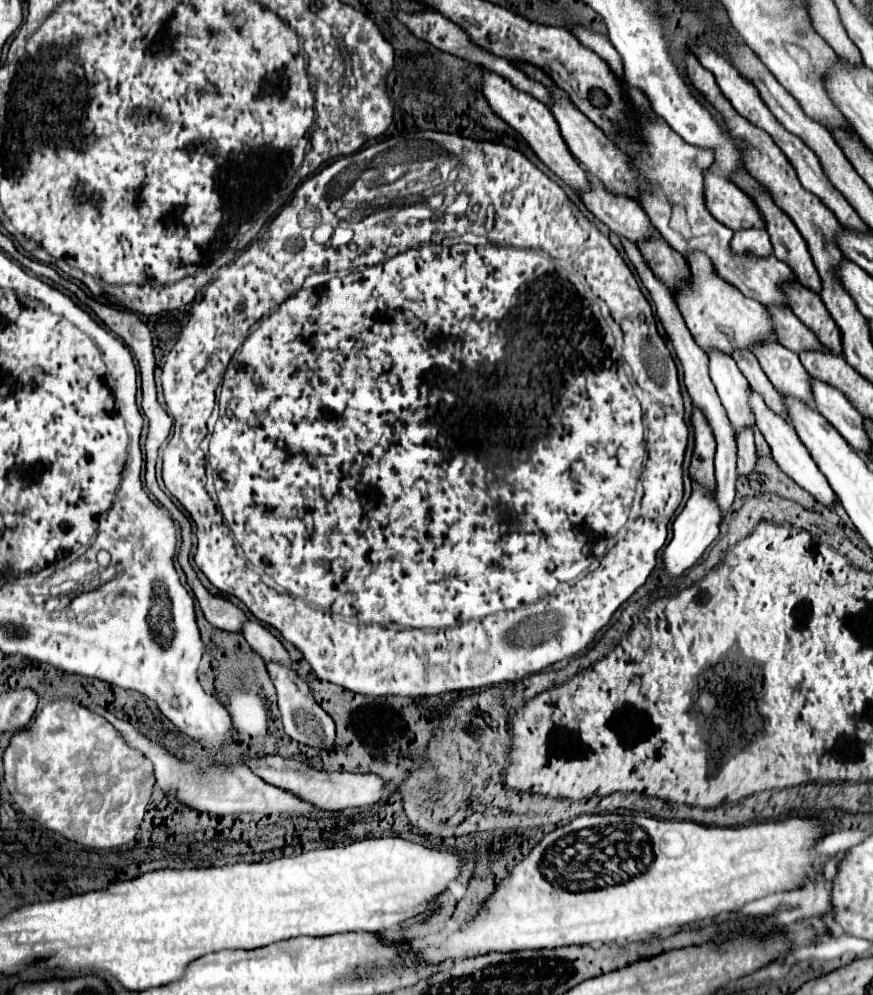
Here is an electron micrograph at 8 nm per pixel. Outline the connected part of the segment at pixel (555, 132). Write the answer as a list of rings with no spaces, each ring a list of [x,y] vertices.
[[[483,68],[481,74],[483,74],[483,94],[485,94],[491,110],[501,120],[505,120],[513,130],[517,130],[527,140],[527,144],[533,148],[533,152],[541,158],[541,162],[547,168],[551,168],[565,184],[569,184],[573,190],[589,190],[591,188],[589,180],[587,180],[585,172],[581,170],[581,166],[571,156],[565,140],[561,138],[559,126],[557,126],[553,114],[549,112],[549,108],[545,104],[541,104],[539,100],[535,100],[531,94],[515,90],[515,86],[507,78],[497,76],[495,72],[491,72],[487,68]]]

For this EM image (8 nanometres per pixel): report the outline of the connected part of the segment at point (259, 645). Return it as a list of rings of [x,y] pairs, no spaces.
[[[247,620],[243,622],[241,628],[245,640],[249,642],[249,646],[267,662],[267,660],[279,660],[283,664],[289,662],[289,654],[283,648],[283,644],[269,632],[267,626],[259,624],[257,620]]]

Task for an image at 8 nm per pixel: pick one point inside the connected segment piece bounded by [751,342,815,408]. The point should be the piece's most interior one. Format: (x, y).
(782, 366)

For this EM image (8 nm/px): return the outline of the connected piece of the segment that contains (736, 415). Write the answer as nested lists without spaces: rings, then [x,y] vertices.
[[[707,352],[709,356],[709,372],[711,380],[717,388],[717,394],[721,398],[723,408],[727,410],[727,416],[735,428],[741,426],[753,426],[751,420],[751,408],[747,408],[747,392],[749,384],[739,372],[735,360],[729,354],[723,352]]]

